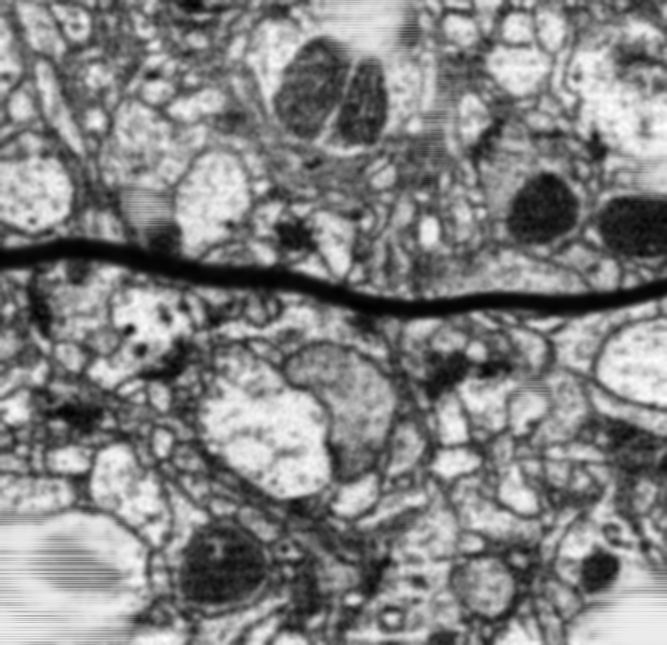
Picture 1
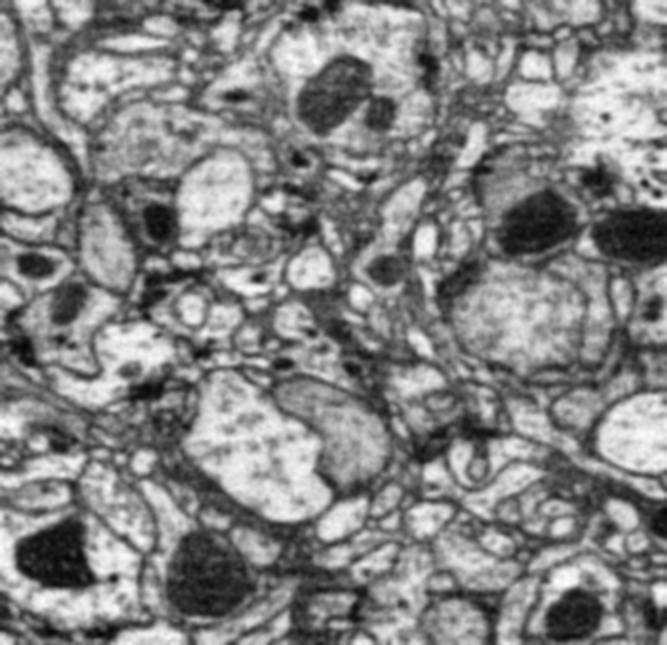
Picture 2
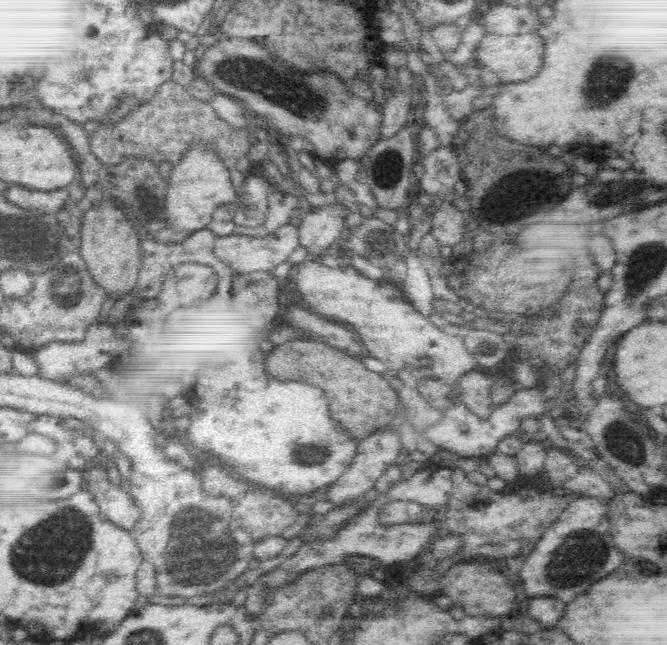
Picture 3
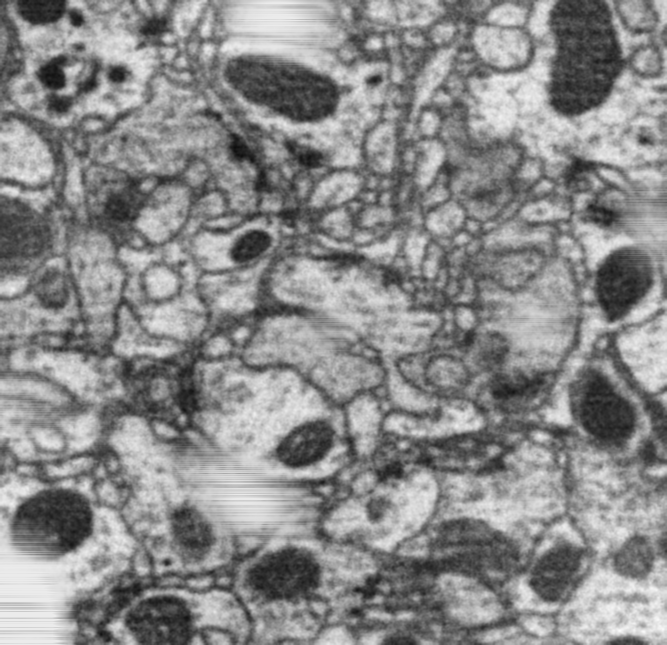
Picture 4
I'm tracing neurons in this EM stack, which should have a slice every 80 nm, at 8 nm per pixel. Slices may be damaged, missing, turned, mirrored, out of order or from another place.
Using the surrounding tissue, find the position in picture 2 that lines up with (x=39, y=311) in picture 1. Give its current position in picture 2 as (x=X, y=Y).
(x=23, y=341)

